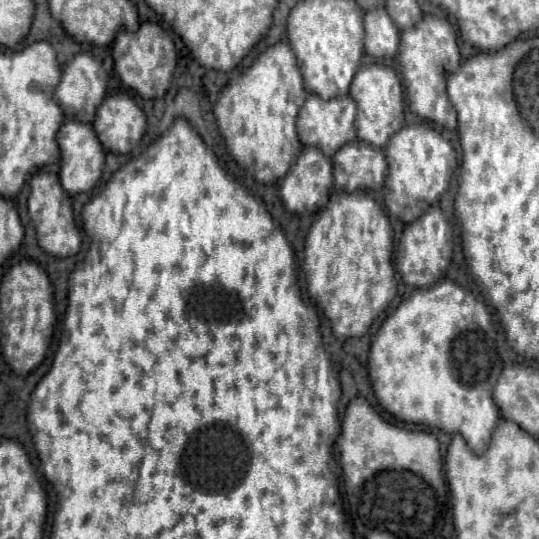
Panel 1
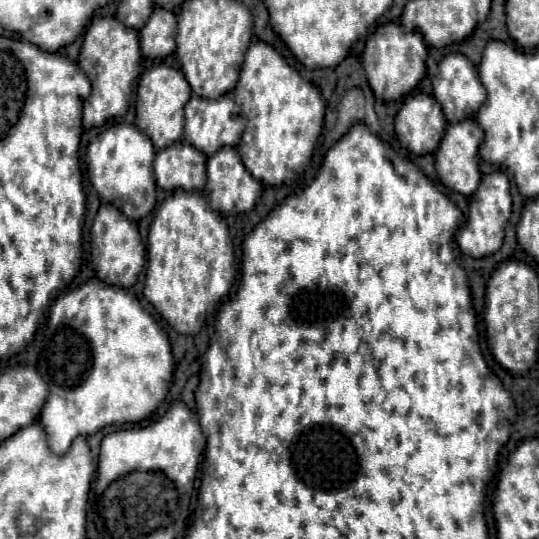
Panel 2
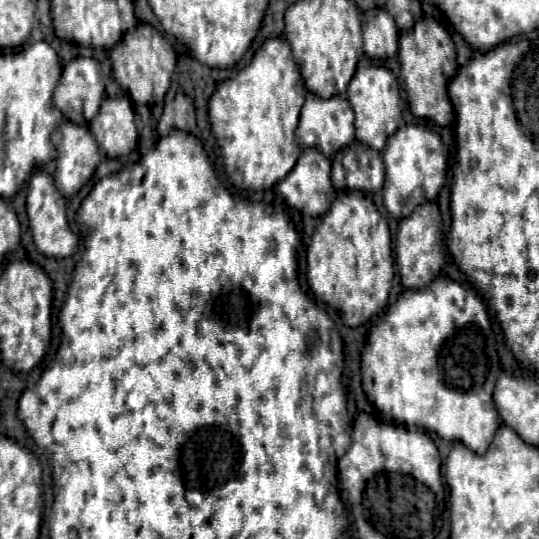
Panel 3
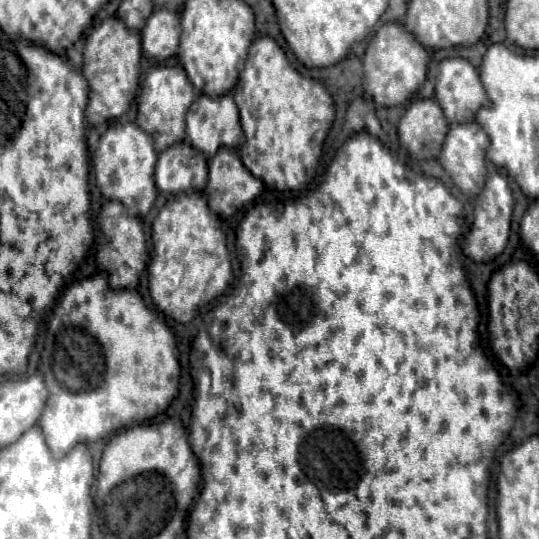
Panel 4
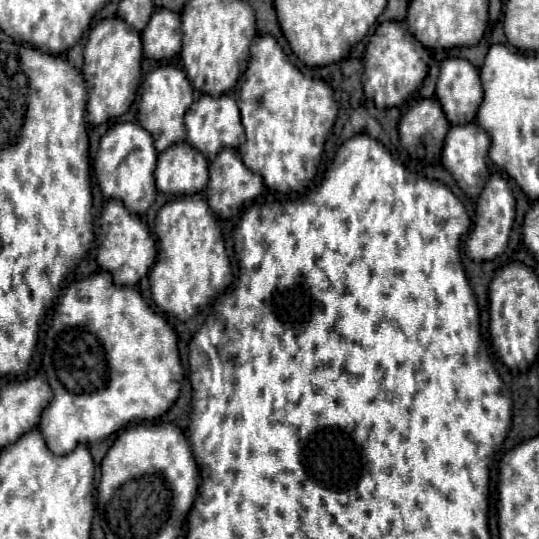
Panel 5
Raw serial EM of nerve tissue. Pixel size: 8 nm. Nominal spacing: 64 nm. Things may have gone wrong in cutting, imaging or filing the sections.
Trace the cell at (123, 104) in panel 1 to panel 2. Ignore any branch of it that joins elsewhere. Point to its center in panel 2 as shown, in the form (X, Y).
(420, 125)

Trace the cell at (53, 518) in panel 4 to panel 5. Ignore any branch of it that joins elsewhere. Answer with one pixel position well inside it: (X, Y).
(36, 507)

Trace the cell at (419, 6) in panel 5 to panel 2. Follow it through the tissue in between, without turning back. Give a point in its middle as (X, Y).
(450, 16)

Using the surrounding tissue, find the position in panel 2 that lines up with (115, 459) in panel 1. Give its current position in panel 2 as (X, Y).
(423, 459)

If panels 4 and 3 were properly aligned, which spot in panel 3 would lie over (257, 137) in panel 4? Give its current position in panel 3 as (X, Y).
(281, 137)

